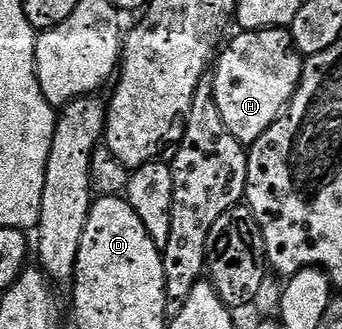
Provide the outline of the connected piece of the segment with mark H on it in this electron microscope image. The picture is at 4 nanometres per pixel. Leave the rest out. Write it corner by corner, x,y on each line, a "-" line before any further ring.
256,55
256,59
244,59
232,75
232,87
228,87
228,67
214,71
215,97
221,120
229,134
243,145
251,145
273,122
289,108
300,83
302,59
288,59
288,55

